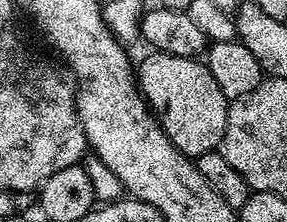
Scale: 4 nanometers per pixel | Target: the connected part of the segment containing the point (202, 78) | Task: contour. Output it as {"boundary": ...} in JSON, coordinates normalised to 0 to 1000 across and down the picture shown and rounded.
{"boundary":[[[544,230],[523,243],[491,297],[474,297],[470,360],[561,586],[652,712],[683,716],[746,685],[784,631],[805,459],[777,428],[763,374],[749,374],[725,288],[679,257],[613,257]]]}

